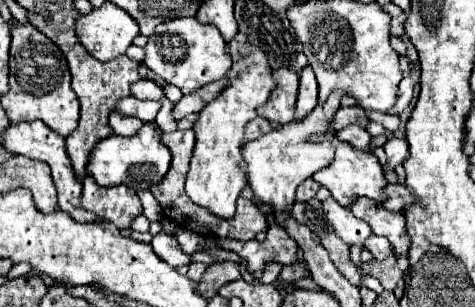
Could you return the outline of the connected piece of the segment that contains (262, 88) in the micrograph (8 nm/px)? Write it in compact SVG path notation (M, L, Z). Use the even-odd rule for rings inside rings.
M237 33L227 43L227 53L233 61L229 75L225 75L225 79L229 79L229 87L225 87L217 99L209 101L193 123L195 151L185 183L185 193L193 203L223 219L231 219L235 215L235 201L241 189L247 185L245 163L241 163L241 139L245 133L245 123L257 117L255 109L269 99L273 87L277 85L265 53L259 47L253 47L245 35Z

